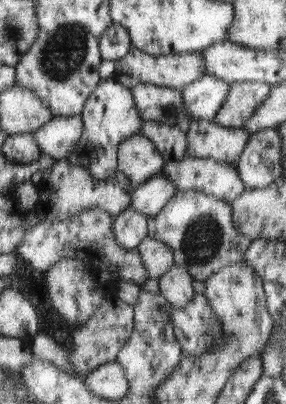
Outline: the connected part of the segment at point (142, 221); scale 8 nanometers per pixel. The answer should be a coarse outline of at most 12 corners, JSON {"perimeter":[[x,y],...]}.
{"perimeter":[[132,208],[114,217],[121,248],[134,249],[147,236],[149,217]]}

